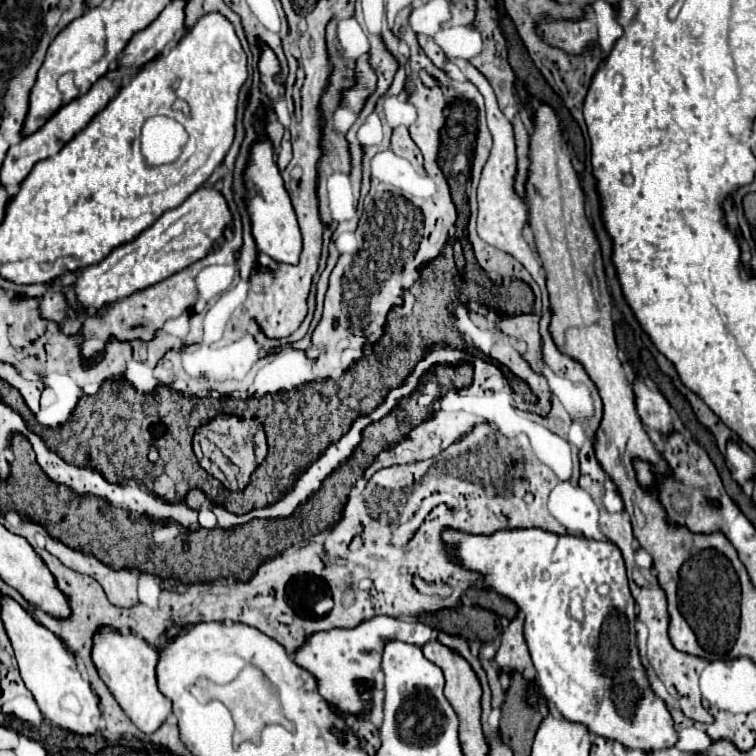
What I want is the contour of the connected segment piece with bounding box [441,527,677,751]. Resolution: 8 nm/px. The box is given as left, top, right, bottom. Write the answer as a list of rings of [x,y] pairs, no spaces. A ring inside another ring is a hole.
[[[445,527],[441,531],[441,543],[449,561],[479,573],[487,587],[509,597],[525,613],[525,641],[537,671],[537,683],[565,719],[585,723],[591,733],[619,741],[629,749],[653,751],[677,743],[669,709],[647,685],[639,663],[637,635],[633,629],[635,601],[629,593],[625,563],[617,545],[611,541],[557,535],[537,527],[499,529],[491,535]],[[603,585],[607,587],[605,593],[601,593]],[[629,633],[635,635],[633,645],[629,643]],[[625,681],[641,689],[641,699],[629,717],[621,715],[629,713],[633,703],[633,695],[619,685]]]

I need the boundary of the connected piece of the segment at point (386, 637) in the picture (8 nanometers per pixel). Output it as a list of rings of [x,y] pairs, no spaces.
[[[373,617],[351,629],[329,629],[313,633],[295,651],[293,661],[317,679],[319,695],[337,705],[345,713],[361,715],[371,707],[371,687],[375,671],[381,667],[381,653],[387,641],[399,639],[413,645],[425,645],[431,639],[431,627],[425,623],[409,623],[395,617]]]

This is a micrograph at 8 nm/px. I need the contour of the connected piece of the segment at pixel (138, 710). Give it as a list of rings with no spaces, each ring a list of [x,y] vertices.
[[[101,625],[93,633],[91,659],[97,667],[99,677],[105,681],[105,685],[109,687],[121,709],[127,713],[127,717],[143,733],[157,731],[171,713],[171,701],[157,689],[155,679],[157,651],[137,633],[121,633],[111,625]]]

